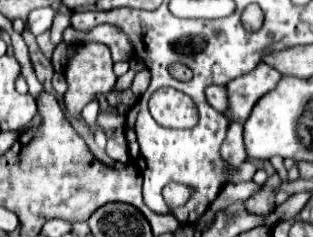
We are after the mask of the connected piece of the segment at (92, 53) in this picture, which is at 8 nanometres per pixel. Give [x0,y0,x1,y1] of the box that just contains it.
[65,42,117,116]

